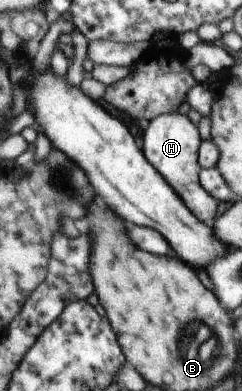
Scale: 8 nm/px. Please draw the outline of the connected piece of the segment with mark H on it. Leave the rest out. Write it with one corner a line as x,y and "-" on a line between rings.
164,113
143,124
139,141
142,144
141,152
145,160
163,178
163,181
172,189
172,192
183,202
189,213
207,227
213,225
217,200
198,182
197,151
201,140
197,136
195,124
185,116
175,113

